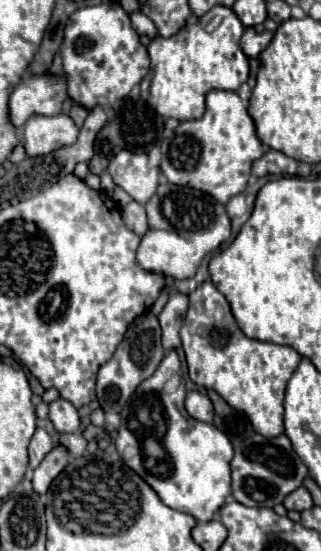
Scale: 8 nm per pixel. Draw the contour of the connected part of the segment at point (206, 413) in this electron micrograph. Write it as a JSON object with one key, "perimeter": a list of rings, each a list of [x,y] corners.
{"perimeter":[[[193,390],[193,392],[187,394],[187,398],[185,398],[185,410],[195,420],[213,422],[213,404],[211,404],[211,400],[205,394],[201,394],[197,390]]]}

